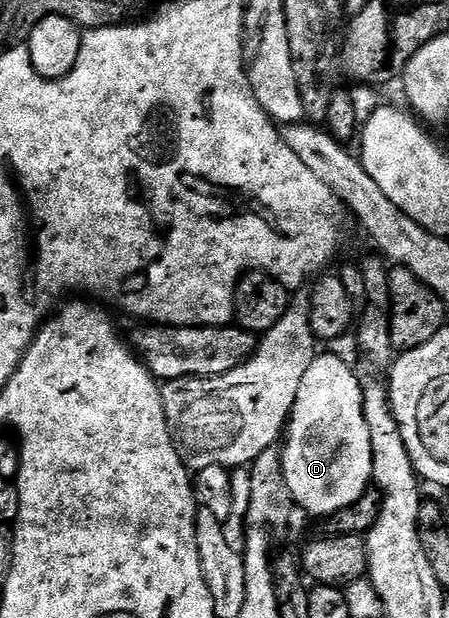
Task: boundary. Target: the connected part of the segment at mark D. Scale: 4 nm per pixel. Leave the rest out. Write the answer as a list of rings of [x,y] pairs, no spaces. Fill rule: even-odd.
[[[316,354],[309,369],[305,369],[301,389],[297,389],[297,401],[291,410],[291,418],[287,420],[281,458],[285,485],[294,506],[311,515],[335,517],[340,511],[354,506],[372,486],[373,451],[363,412],[363,384],[360,376],[355,376],[354,369],[341,356]]]

